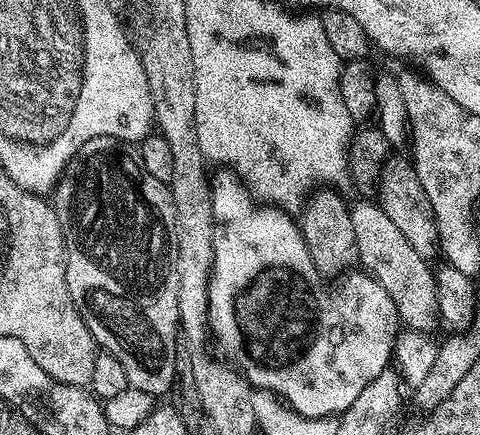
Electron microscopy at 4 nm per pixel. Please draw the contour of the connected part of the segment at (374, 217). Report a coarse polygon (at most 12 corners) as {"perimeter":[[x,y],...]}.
{"perimeter":[[380,204],[350,210],[364,272],[406,330],[439,325],[434,266]]}

